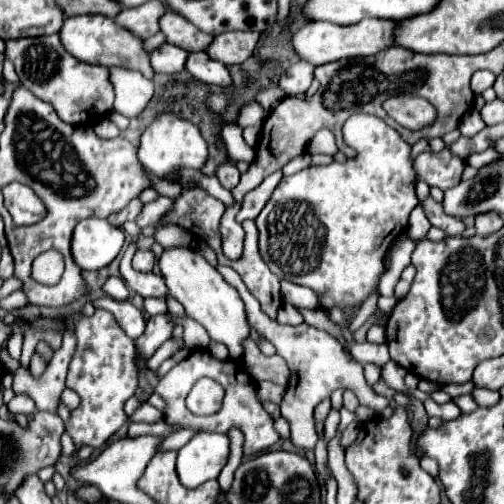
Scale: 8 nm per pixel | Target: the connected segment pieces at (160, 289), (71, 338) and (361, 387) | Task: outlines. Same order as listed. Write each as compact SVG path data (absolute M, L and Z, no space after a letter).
M132 238L132 244L128 246L128 250L124 252L122 256L122 262L120 262L120 276L124 278L124 282L128 284L128 288L132 288L134 292L138 292L142 298L150 298L150 296L164 296L168 294L168 288L164 284L164 278L160 274L154 274L154 272L136 272L132 268L132 256L136 252L134 248L134 242L138 238Z
M66 328L62 348L54 352L48 370L40 378L34 378L30 368L14 370L14 392L30 396L36 402L38 410L56 412L60 394L66 388L66 372L74 356L74 350L76 350L76 334L72 328Z
M218 266L220 274L224 276L224 280L228 280L228 284L232 284L244 306L246 306L246 316L248 316L248 322L252 328L256 328L256 332L260 332L262 336L266 336L274 346L276 346L276 352L278 356L282 356L286 360L286 364L290 366L290 380L288 380L288 392L284 394L282 402L280 402L280 408L282 408L282 416L290 422L290 430L292 430L292 442L294 446L298 446L300 450L304 452L312 452L316 442L318 442L318 434L314 430L314 418L312 418L312 412L316 408L316 404L320 404L324 398L330 398L330 394L336 390L336 388L350 388L358 402L362 406L370 406L374 408L376 412L382 412L390 402L388 398L384 396L378 396L364 380L364 368L358 360L354 360L346 350L344 346L334 338L330 336L328 332L324 330L318 330L318 328L312 328L308 324L298 324L298 326L284 326L284 324L278 324L276 320L270 320L262 310L260 310L260 304L258 300L248 292L248 288L244 286L242 278L238 276L238 272L234 272L230 266Z

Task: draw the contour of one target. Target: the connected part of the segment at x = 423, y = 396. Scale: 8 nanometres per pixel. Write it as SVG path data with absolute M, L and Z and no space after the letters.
M390 360L382 367L381 379L396 392L402 392L409 396L413 396L422 402L431 398L428 393L422 392L419 389L410 390L406 387L404 383L404 376L407 372L407 370L404 370L404 368Z

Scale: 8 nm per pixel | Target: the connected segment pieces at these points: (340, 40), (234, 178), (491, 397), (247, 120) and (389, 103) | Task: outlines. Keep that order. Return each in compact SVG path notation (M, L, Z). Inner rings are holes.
M364 18L350 26L338 26L332 22L308 22L304 28L300 28L294 38L292 46L298 52L298 56L314 66L336 62L342 58L356 58L356 56L374 56L376 52L382 52L384 48L394 46L394 30L396 20L380 20L380 18Z
M224 160L218 168L216 168L216 178L220 180L220 184L228 190L232 190L238 182L240 182L240 172L238 168L230 162L230 160Z
M476 388L471 393L472 397L481 407L490 407L495 405L501 398L498 391L488 390L486 388Z
M250 104L248 108L244 108L244 110L240 112L238 124L240 124L242 128L246 128L246 126L262 126L262 122L264 122L266 116L268 116L268 112L266 112L260 104Z
M392 96L384 102L384 110L402 126L420 130L428 126L436 116L436 110L432 110L432 104L428 100L416 98L416 96Z

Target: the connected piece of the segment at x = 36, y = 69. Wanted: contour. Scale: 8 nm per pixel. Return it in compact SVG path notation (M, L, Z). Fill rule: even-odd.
M38 36L38 38L18 38L6 42L6 56L14 62L20 84L34 92L40 100L50 102L62 120L76 126L94 126L106 112L112 112L114 88L108 82L108 68L92 66L76 60L60 44L60 36ZM94 116L94 122L88 122Z

